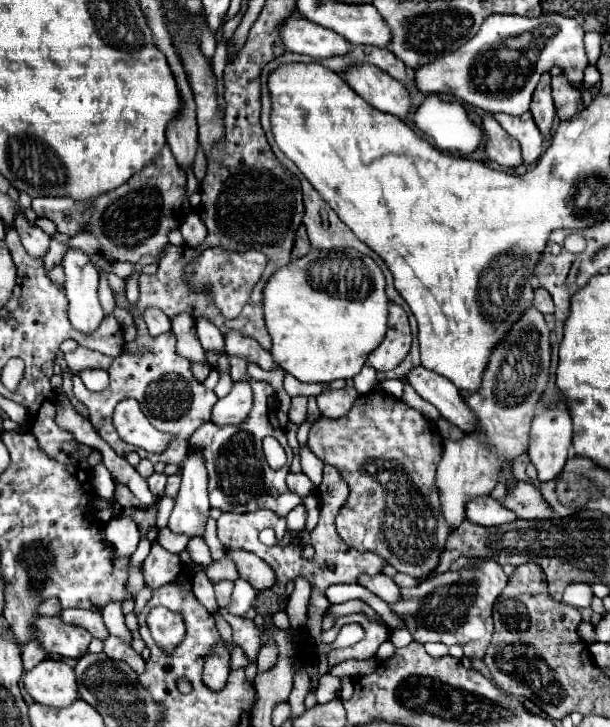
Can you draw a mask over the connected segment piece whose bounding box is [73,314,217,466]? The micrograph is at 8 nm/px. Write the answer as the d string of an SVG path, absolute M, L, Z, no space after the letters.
M133 314L135 326L137 326L137 338L125 346L123 354L117 356L109 366L109 386L101 392L91 392L81 382L79 376L73 376L73 392L75 396L89 408L89 420L93 428L99 432L99 436L109 442L109 446L117 452L125 452L125 442L117 436L117 430L113 428L113 410L117 402L125 398L135 398L143 410L143 414L149 418L149 422L161 430L171 432L177 438L171 442L165 454L149 454L151 462L163 462L163 464L175 464L183 462L187 456L187 438L205 422L209 422L211 408L217 402L215 392L207 390L201 382L197 382L191 374L191 362L187 358L177 356L175 352L175 334L165 332L163 336L151 336L147 332L145 320L141 314Z

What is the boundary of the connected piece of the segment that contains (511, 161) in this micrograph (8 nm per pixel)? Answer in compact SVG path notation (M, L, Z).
M491 114L483 118L483 130L487 134L485 152L491 160L505 168L519 168L523 164L521 146L497 124L497 120Z

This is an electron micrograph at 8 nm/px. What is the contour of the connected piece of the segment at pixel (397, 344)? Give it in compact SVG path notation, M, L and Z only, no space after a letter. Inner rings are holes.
M389 304L389 330L385 340L369 354L369 362L377 372L397 368L411 348L411 330L407 314L401 306Z

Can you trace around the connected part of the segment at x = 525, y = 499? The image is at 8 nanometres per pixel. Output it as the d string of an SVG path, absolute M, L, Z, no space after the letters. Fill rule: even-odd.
M517 482L509 492L503 496L501 504L509 510L513 510L519 518L523 520L551 520L553 510L551 506L543 500L541 492L537 486L531 482Z

